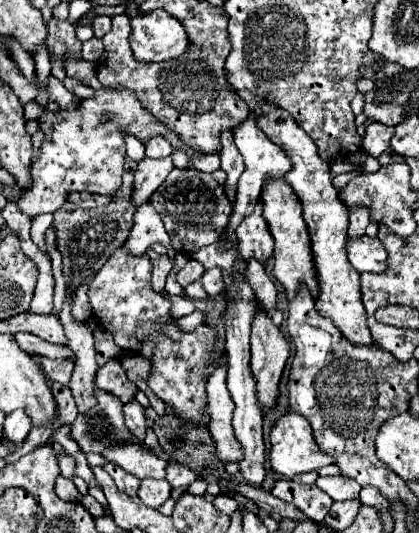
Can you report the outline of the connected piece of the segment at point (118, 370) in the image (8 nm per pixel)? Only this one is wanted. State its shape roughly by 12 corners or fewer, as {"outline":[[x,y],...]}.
{"outline":[[118,360],[98,368],[94,384],[122,402],[136,394]]}

